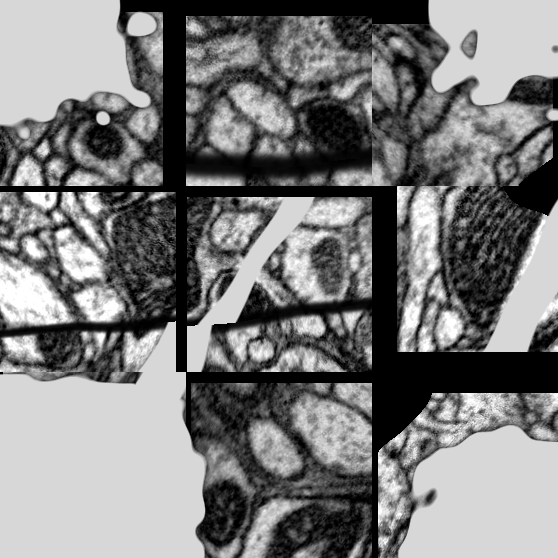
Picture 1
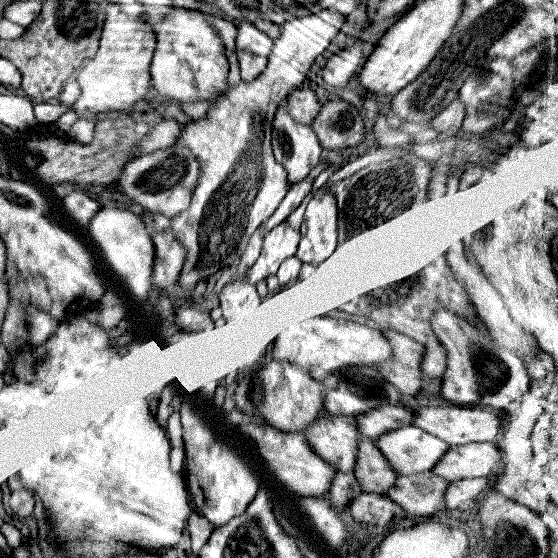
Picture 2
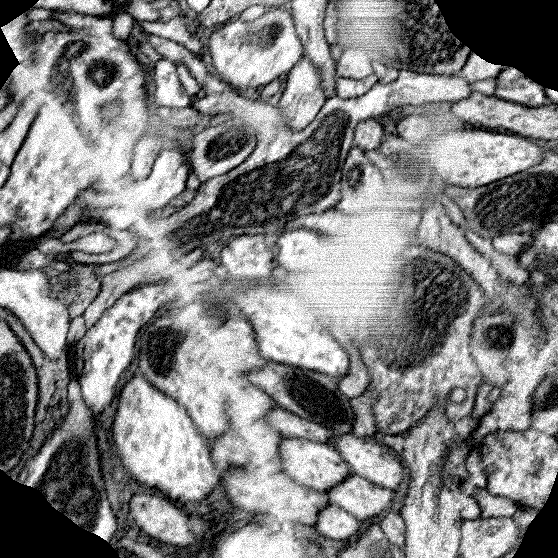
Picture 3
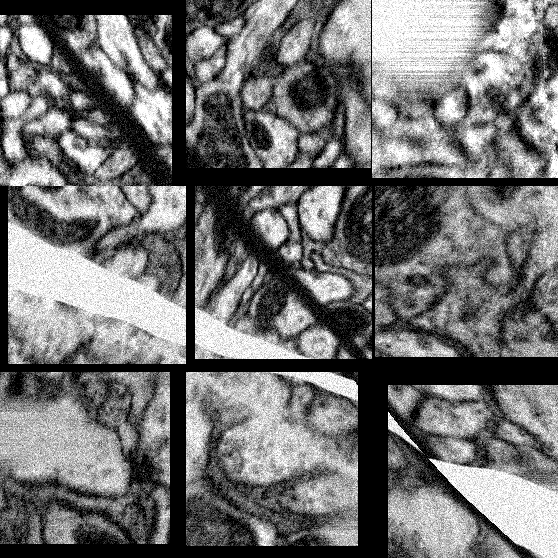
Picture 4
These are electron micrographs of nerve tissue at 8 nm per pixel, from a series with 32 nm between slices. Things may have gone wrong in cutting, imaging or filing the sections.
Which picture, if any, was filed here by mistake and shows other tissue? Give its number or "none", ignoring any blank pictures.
none

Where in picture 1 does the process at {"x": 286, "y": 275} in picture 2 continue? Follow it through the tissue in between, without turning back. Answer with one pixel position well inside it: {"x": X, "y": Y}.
{"x": 33, "y": 249}

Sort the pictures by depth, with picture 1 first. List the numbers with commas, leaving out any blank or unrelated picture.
1, 3, 4, 2

